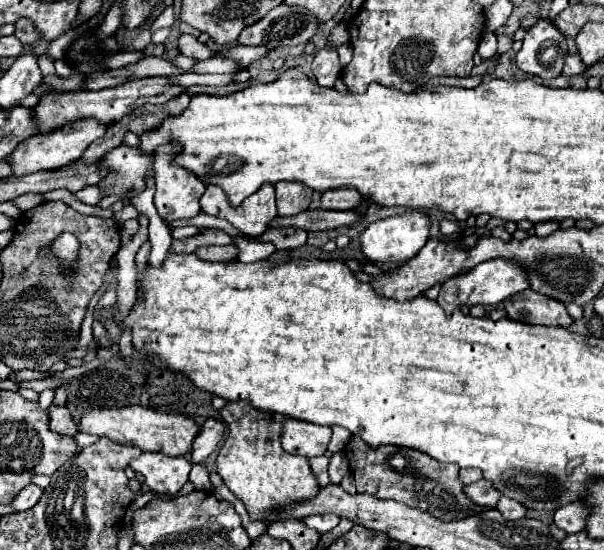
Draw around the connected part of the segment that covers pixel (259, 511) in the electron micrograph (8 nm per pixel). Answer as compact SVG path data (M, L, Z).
M241 400L229 402L219 416L227 424L229 432L217 456L217 472L227 488L245 504L253 522L261 520L269 524L271 520L277 520L275 514L283 506L311 500L319 494L319 484L311 474L307 458L287 454L281 448L281 430L285 420L281 414L265 414Z

